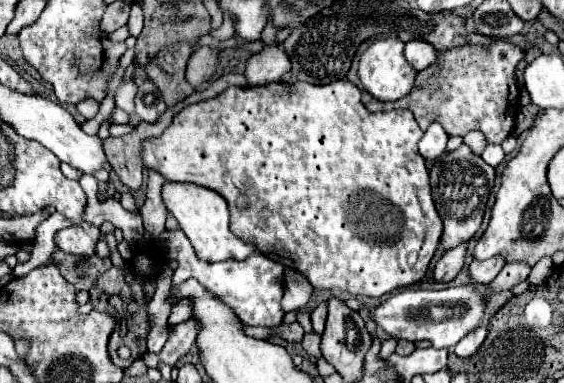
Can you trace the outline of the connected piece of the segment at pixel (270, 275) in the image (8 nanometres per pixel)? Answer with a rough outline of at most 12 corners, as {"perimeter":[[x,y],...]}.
{"perimeter":[[164,231],[172,283],[194,277],[246,325],[276,327],[284,267],[260,253],[206,263]]}

